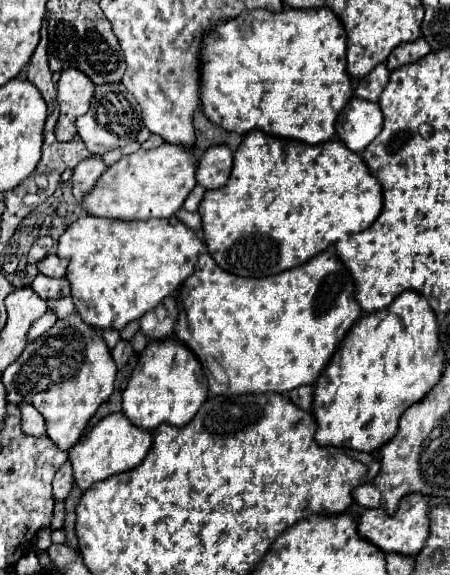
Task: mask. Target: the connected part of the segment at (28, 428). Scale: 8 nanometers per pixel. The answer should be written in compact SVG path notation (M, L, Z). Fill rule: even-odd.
M21 402L21 426L25 434L33 434L33 436L45 436L45 420L43 416L39 416L39 412L35 410L33 404Z

